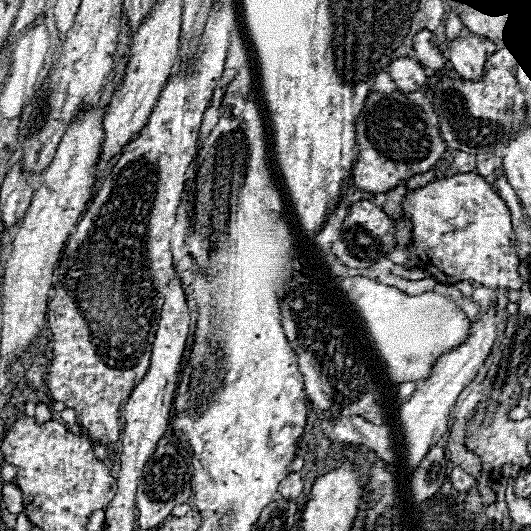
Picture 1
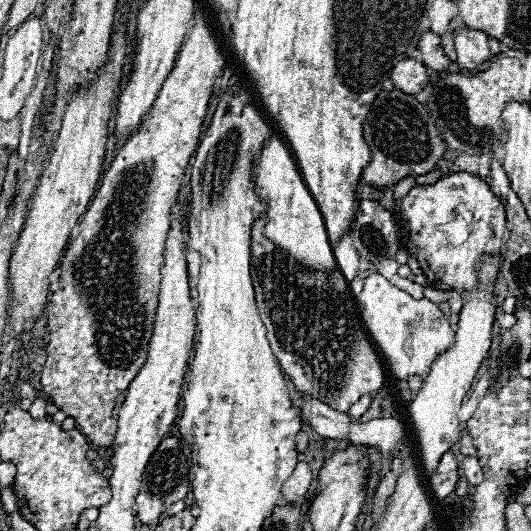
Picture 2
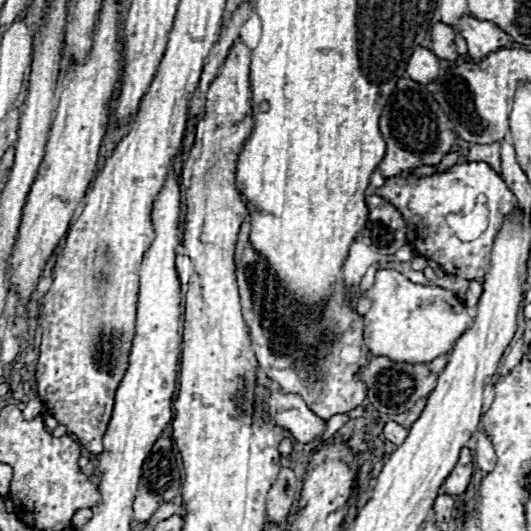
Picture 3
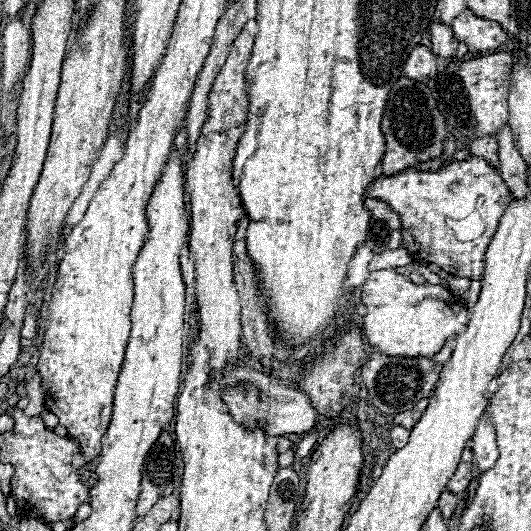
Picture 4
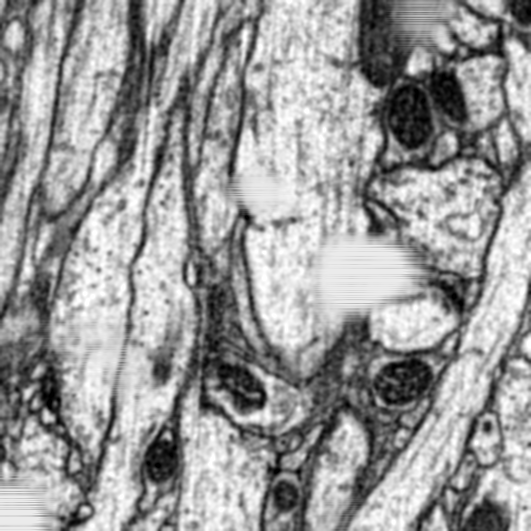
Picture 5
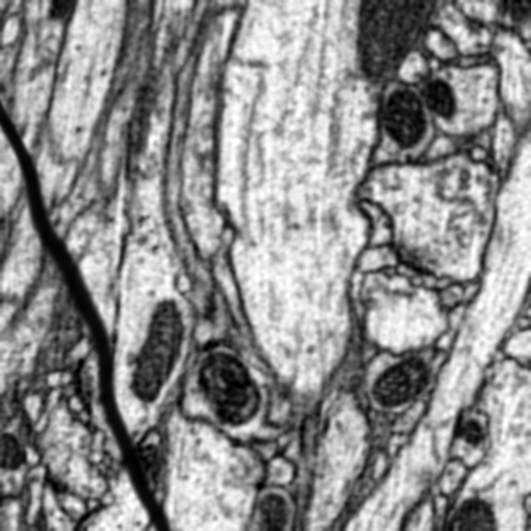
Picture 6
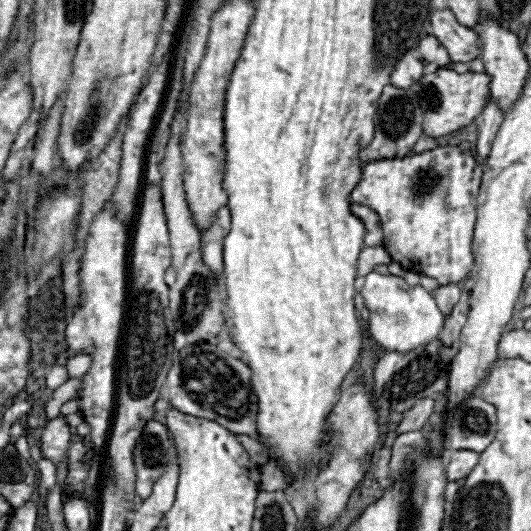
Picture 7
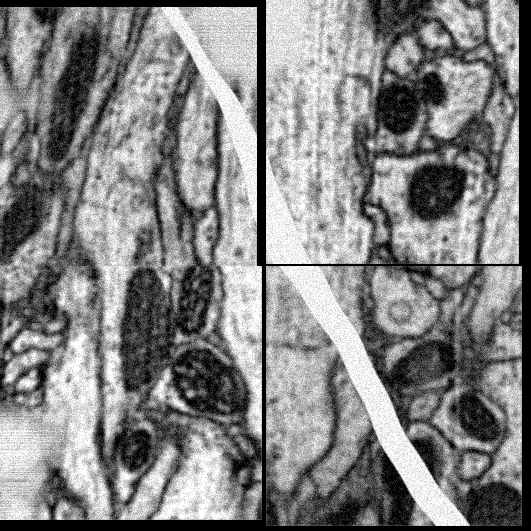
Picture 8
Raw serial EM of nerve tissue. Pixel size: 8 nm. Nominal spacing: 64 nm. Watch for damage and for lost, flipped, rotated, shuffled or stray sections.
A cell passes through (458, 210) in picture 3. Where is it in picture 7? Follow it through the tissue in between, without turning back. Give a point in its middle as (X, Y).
(426, 199)

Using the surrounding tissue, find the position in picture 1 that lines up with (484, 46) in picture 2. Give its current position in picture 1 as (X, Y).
(479, 45)

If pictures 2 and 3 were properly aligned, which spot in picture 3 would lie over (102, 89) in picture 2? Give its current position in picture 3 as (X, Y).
(89, 96)

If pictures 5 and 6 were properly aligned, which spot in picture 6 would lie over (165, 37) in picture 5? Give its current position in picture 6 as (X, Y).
(149, 29)

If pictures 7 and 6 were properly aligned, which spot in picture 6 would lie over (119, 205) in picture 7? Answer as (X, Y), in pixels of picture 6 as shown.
(93, 224)

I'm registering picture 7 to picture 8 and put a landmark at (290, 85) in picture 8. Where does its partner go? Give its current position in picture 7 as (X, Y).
(296, 93)

